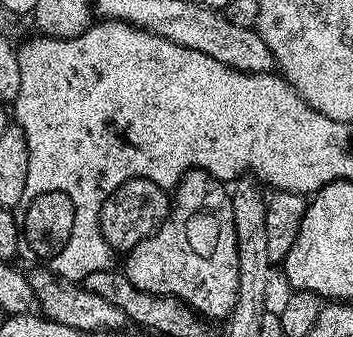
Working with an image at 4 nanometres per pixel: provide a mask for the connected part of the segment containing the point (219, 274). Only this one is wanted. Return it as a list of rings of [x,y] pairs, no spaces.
[[[190,169],[175,186],[171,212],[159,230],[126,257],[125,272],[137,288],[175,297],[203,317],[230,318],[239,295],[239,264],[228,186],[203,169]]]

